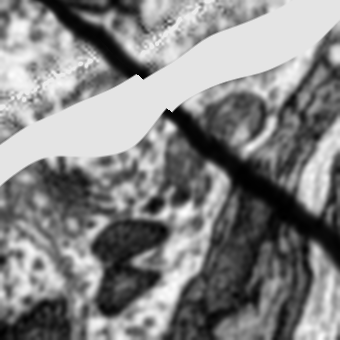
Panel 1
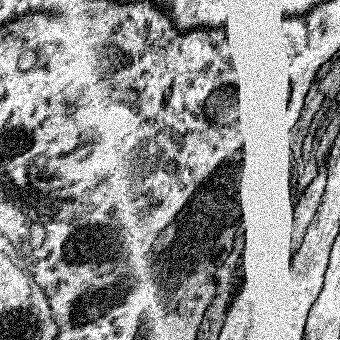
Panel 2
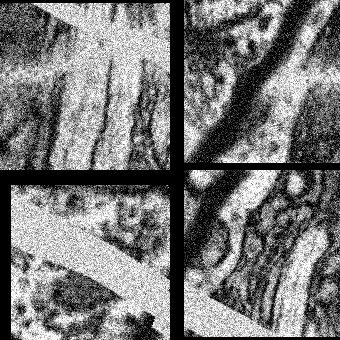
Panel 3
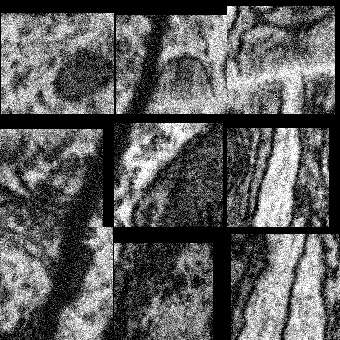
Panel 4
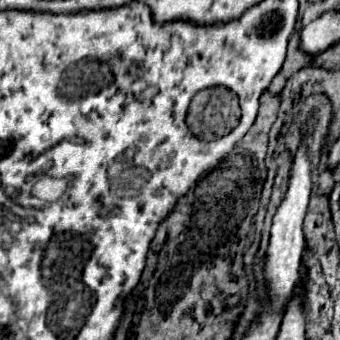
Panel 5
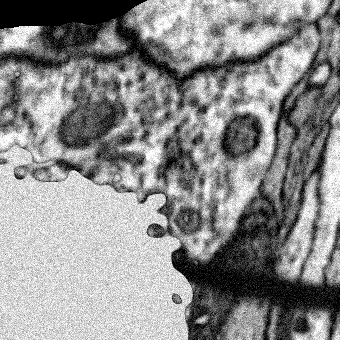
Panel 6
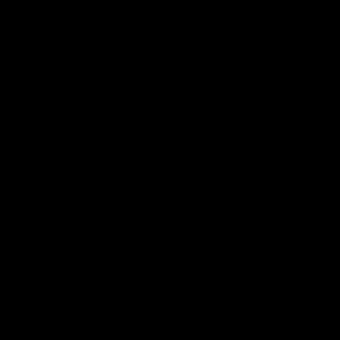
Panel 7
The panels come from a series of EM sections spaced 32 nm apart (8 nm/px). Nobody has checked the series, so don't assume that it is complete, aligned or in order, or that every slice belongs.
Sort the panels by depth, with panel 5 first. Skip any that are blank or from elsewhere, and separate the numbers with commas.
5, 4, 1, 3, 2, 6

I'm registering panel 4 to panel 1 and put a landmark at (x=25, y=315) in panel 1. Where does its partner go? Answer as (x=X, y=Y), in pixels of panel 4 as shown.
(x=22, y=321)

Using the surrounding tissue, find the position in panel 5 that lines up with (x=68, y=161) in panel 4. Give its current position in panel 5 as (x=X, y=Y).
(x=46, y=165)

